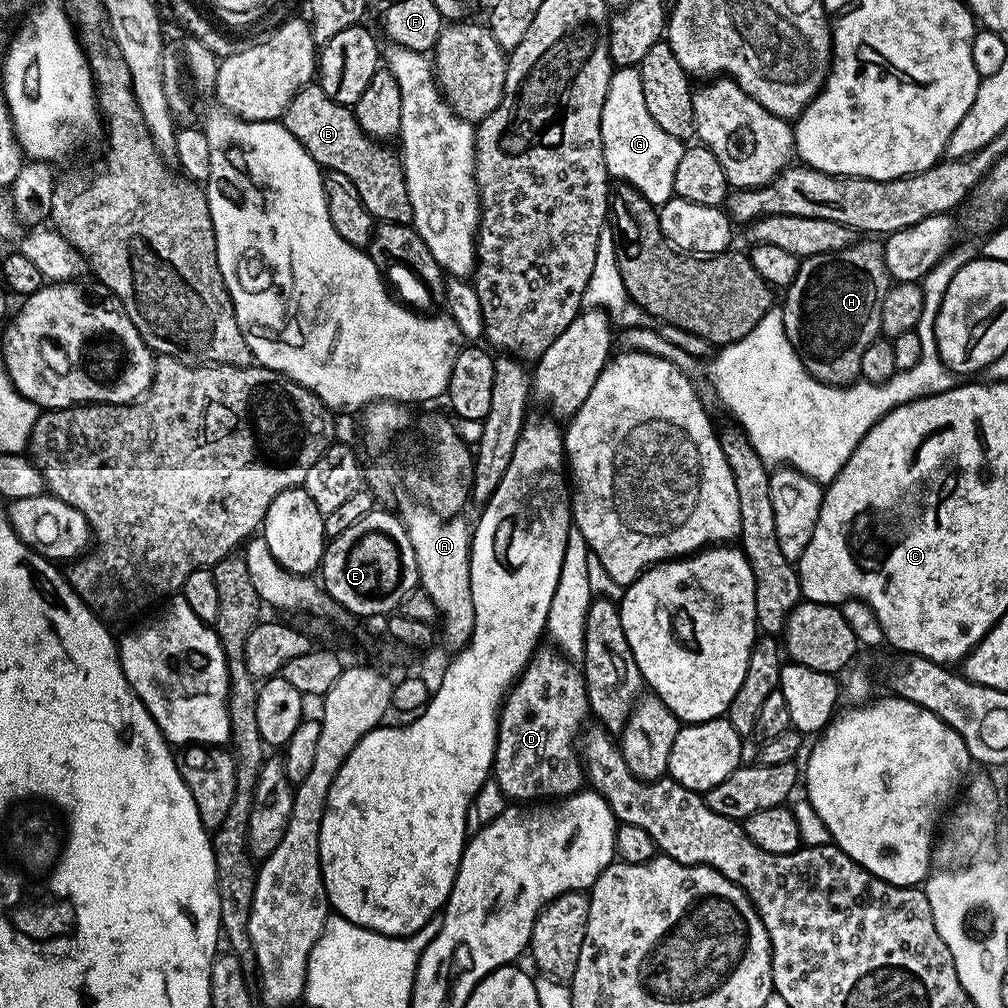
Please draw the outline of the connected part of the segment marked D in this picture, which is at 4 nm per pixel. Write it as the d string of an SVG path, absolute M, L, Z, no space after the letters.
M541 647L532 656L531 662L525 666L519 679L509 688L500 705L492 771L494 784L496 780L497 786L512 799L509 800L512 802L536 802L539 801L536 800L539 796L556 796L555 798L573 796L586 784L582 756L578 751L578 737L585 727L584 719L589 719L590 716L584 673L559 651L547 647Z

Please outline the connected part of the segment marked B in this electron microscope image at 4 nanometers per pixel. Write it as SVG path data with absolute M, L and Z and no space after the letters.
M313 82L286 106L282 123L321 169L346 174L346 178L354 182L358 198L362 198L373 218L385 224L412 223L410 194L401 157L393 149L392 153L387 143L367 136L362 126L358 126L355 111L349 105L334 102L321 90L319 83Z

